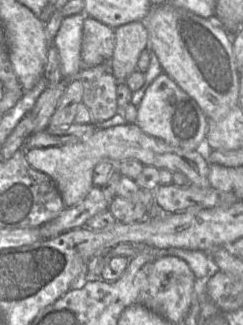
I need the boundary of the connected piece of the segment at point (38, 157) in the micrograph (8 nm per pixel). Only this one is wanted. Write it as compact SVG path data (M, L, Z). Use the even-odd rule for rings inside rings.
M136 123L97 129L90 137L80 142L47 148L31 148L26 150L25 154L32 168L52 179L65 207L73 207L85 198L93 187L93 169L102 161L118 163L125 159L134 159L144 166L182 173L188 178L189 185L198 188L211 187L208 178L209 163L203 153L169 145L144 133Z

